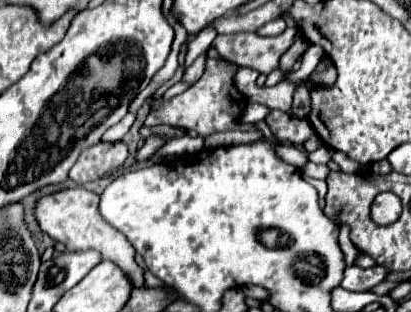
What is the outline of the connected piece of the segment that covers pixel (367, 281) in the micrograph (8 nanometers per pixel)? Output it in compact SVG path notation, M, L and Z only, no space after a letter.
M351 266L351 268L345 268L341 288L365 292L365 290L371 290L375 284L379 284L385 278L385 274L387 274L387 268L383 268L383 266L373 266L369 270Z

